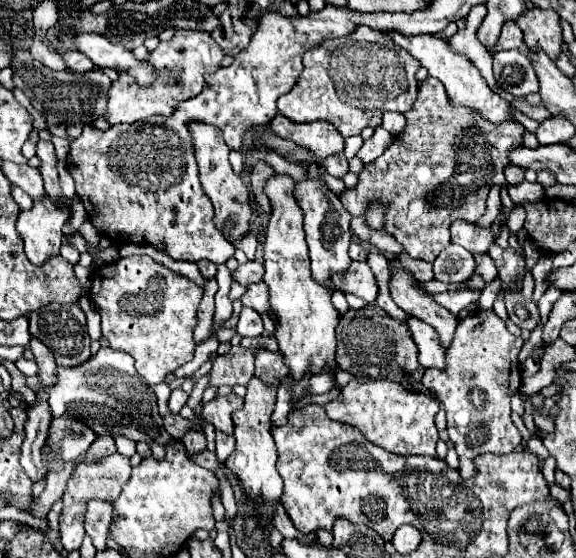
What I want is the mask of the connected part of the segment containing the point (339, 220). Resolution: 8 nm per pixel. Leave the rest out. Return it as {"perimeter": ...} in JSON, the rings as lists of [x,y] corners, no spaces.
{"perimeter":[[[308,164],[308,180],[306,182],[298,182],[294,196],[298,198],[300,208],[304,210],[304,232],[306,232],[306,242],[310,248],[310,260],[312,260],[312,278],[320,284],[326,286],[330,290],[338,290],[332,282],[330,282],[330,274],[340,274],[342,270],[346,270],[346,266],[350,266],[352,258],[348,256],[348,244],[350,244],[350,214],[342,208],[338,196],[334,192],[330,192],[324,182],[320,182],[320,172],[318,166]]]}

